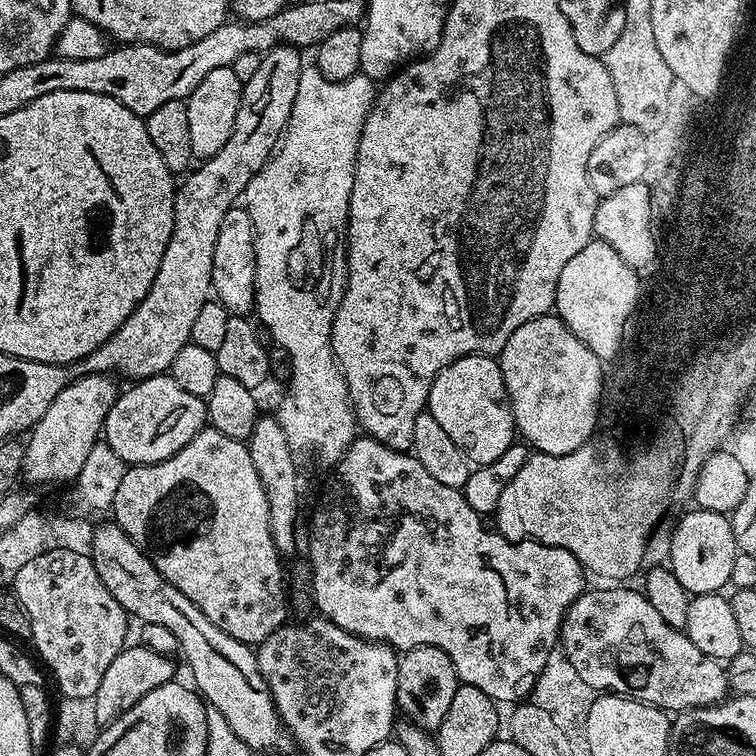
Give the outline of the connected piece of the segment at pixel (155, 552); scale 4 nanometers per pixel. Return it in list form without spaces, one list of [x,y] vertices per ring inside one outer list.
[[[206,426],[191,442],[182,446],[178,454],[157,464],[128,466],[125,477],[119,483],[110,512],[114,523],[152,560],[152,565],[159,570],[162,578],[182,590],[182,594],[186,594],[186,598],[190,598],[190,602],[194,602],[194,606],[198,606],[198,610],[202,610],[202,614],[206,614],[206,618],[210,618],[210,622],[214,622],[218,630],[226,630],[230,638],[238,638],[238,642],[249,646],[259,646],[263,640],[270,638],[270,634],[274,634],[274,630],[284,627],[290,616],[290,608],[286,603],[286,572],[285,569],[284,572],[280,569],[282,553],[274,546],[274,538],[270,534],[270,510],[266,506],[266,490],[262,486],[262,478],[258,478],[258,470],[254,470],[254,462],[245,441],[235,440],[216,428]]]

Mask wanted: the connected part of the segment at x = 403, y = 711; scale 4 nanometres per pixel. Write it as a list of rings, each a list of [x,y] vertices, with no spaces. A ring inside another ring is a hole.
[[[423,644],[417,648],[407,649],[400,656],[396,706],[399,715],[414,726],[435,733],[436,729],[442,726],[442,718],[446,718],[446,710],[450,710],[450,702],[457,687],[454,662],[450,662],[446,650],[438,650],[434,646]]]

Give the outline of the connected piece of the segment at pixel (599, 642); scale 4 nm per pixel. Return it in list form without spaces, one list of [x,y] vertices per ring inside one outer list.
[[[600,586],[585,590],[568,607],[563,620],[558,625],[558,644],[565,658],[575,671],[592,686],[597,694],[629,696],[643,704],[653,704],[669,714],[684,712],[688,708],[704,708],[708,704],[719,704],[729,695],[728,674],[725,665],[710,658],[690,642],[683,631],[668,625],[654,606],[650,604],[643,591],[628,586]]]

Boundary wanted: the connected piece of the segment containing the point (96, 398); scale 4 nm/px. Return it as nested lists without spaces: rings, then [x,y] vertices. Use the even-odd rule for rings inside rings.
[[[90,374],[89,376],[76,376],[65,388],[50,402],[50,410],[42,414],[42,418],[30,429],[24,444],[23,479],[32,484],[60,484],[63,480],[72,482],[76,479],[82,466],[85,465],[90,450],[101,439],[104,430],[104,419],[110,414],[110,406],[116,404],[118,395],[117,381],[108,374]]]

